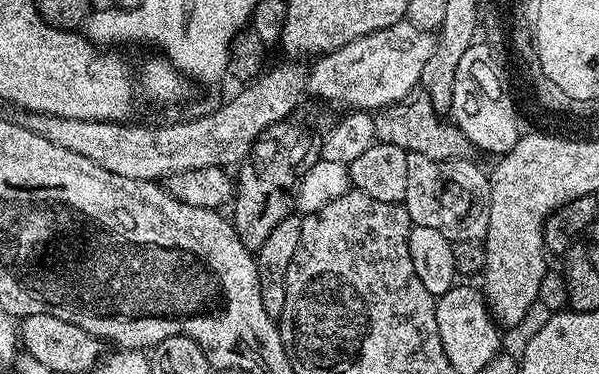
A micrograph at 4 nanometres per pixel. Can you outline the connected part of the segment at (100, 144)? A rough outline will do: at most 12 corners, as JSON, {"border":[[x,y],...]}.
{"border":[[286,61],[223,107],[167,127],[27,114],[24,125],[120,177],[233,168],[295,114]]}

